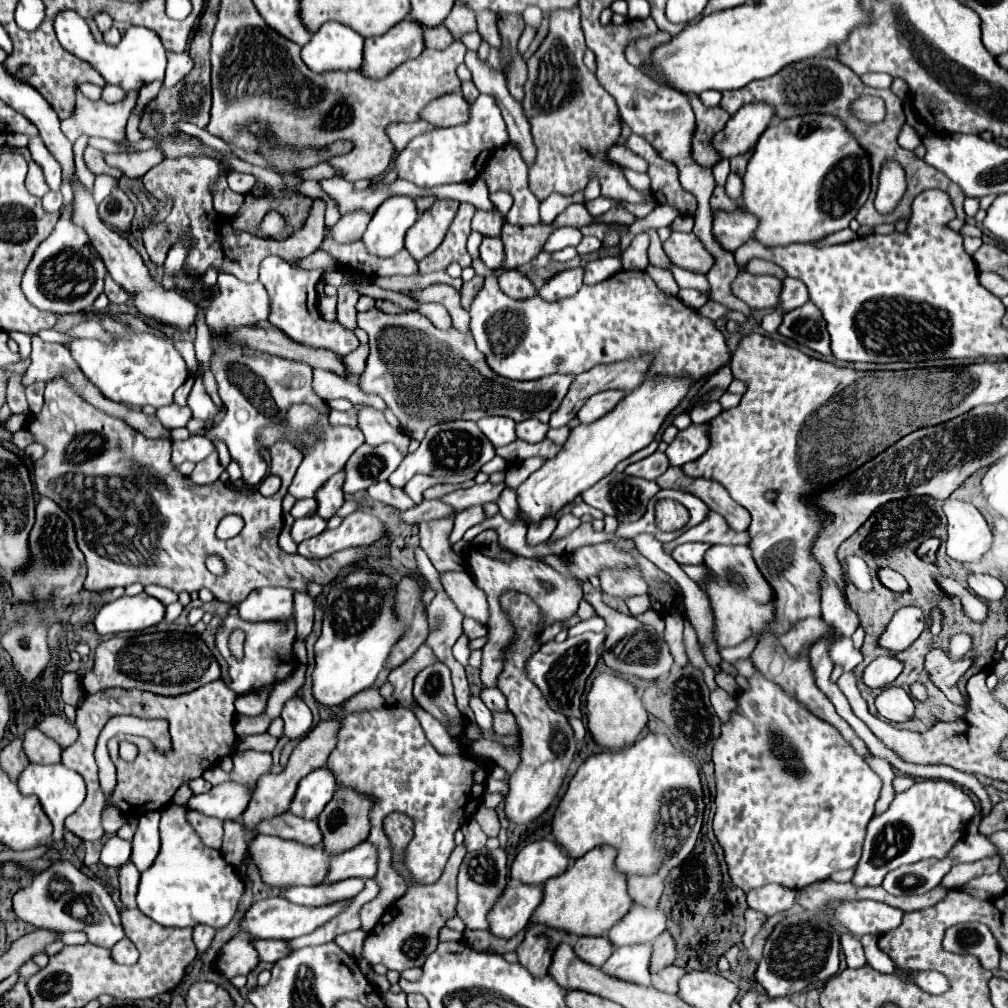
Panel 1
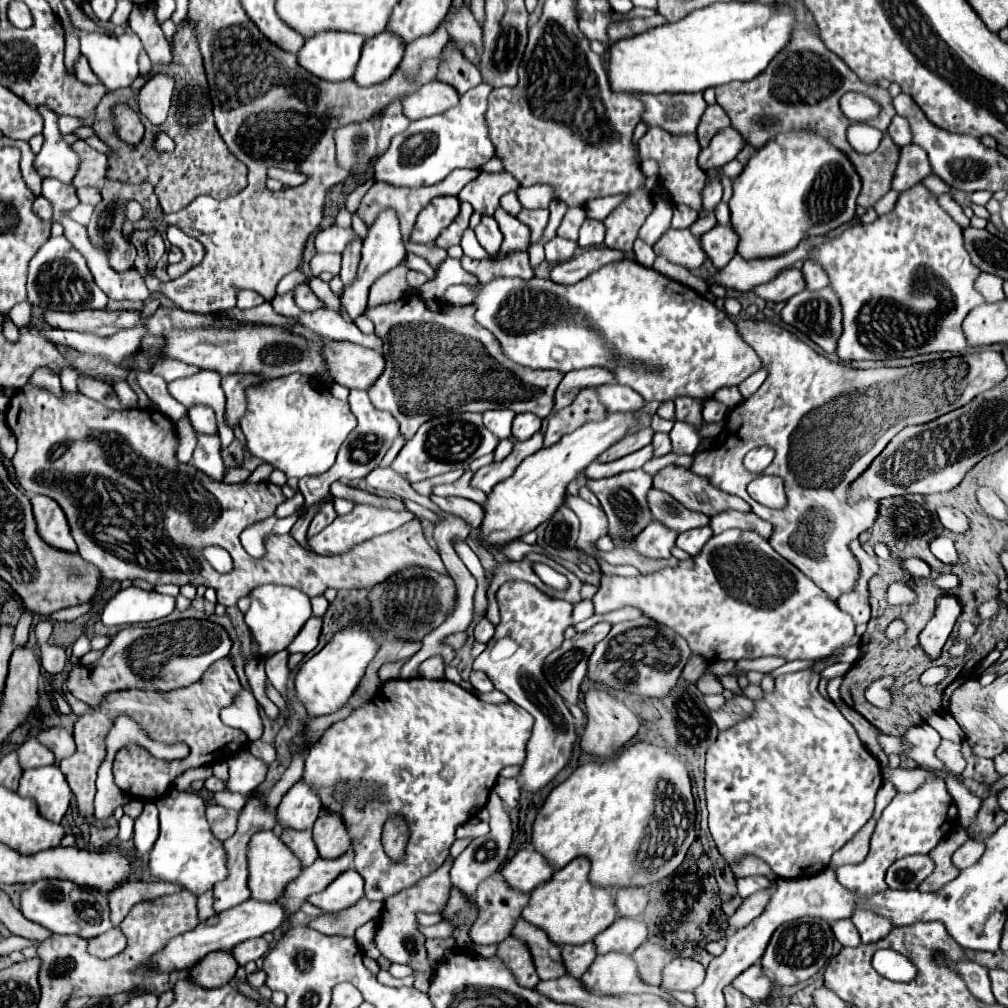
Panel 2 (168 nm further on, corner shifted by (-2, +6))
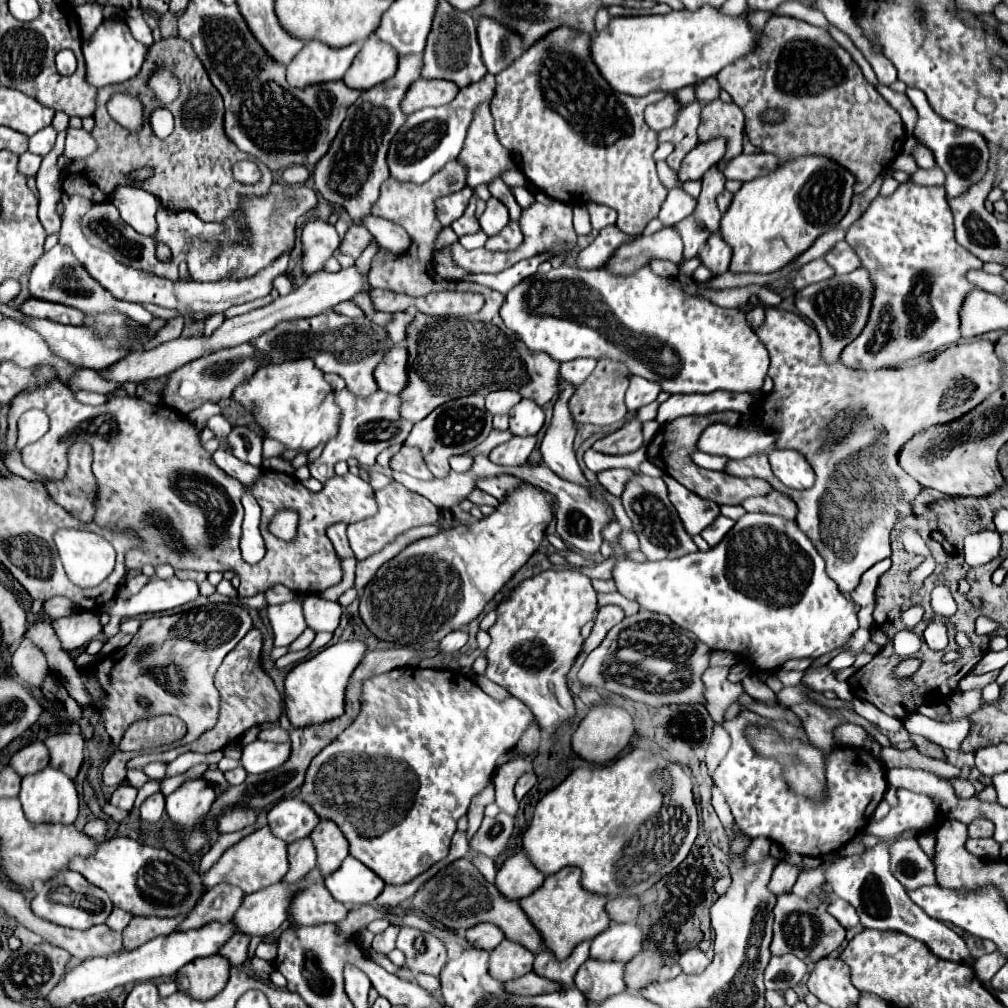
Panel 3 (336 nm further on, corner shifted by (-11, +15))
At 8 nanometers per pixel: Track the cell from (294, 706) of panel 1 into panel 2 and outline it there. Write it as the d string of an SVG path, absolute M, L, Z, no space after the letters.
M280 650L266 660L266 676L268 676L270 684L282 694L286 694L286 680L288 680L288 674L290 674L288 656L290 656L288 650Z

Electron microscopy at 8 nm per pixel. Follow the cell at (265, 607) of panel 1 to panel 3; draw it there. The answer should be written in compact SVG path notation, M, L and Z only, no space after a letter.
M295 597L287 603L281 605L271 605L267 607L267 617L275 635L275 645L289 645L291 641L295 641L305 629L305 617L303 617L303 605L301 599Z

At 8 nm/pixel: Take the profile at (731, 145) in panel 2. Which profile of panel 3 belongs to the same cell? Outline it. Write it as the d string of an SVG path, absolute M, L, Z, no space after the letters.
M725 137L711 139L707 143L699 143L685 159L683 159L683 169L679 171L681 183L689 179L701 179L705 171L709 171L713 165L717 165L727 151L727 141Z

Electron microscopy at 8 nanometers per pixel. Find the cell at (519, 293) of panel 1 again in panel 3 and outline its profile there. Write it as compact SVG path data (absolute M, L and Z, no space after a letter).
M511 221L503 233L497 233L495 237L489 237L485 243L485 249L489 251L515 251L523 243L523 233L519 229L519 223Z

